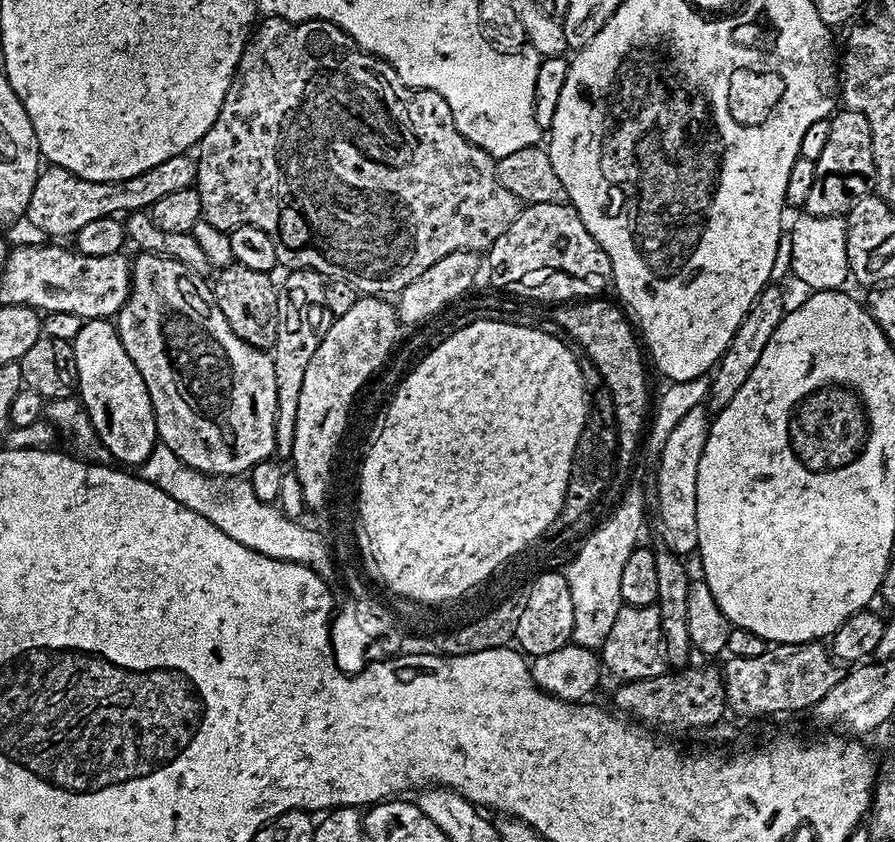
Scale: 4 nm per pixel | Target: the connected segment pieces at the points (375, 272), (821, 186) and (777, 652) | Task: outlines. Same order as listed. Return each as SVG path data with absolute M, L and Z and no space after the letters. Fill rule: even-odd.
M276 18L276 21L261 34L260 41L258 41L256 45L254 44L255 43L244 53L244 61L238 66L238 74L230 86L228 101L222 110L222 114L218 118L218 122L214 122L214 126L204 135L202 143L199 145L200 180L198 180L198 184L199 187L204 189L208 204L208 220L211 221L211 223L221 224L221 229L224 230L237 228L243 224L246 226L254 226L254 230L262 230L262 234L266 234L266 238L270 238L270 242L274 242L274 250L278 250L278 262L283 271L296 272L292 274L299 274L300 276L313 276L325 282L339 279L344 280L357 291L360 298L365 296L394 296L404 298L418 286L418 282L422 282L422 278L426 278L426 274L430 274L430 270L434 270L434 266L438 266L438 262L446 262L446 258L450 258L450 254L454 254L455 252L484 250L489 246L499 244L500 241L506 238L506 234L510 234L510 230L514 230L514 226L518 226L518 222L522 222L522 218L528 215L530 211L528 205L524 204L522 198L518 198L518 194L514 194L503 180L501 157L489 151L489 149L483 145L475 144L473 140L465 135L460 128L460 124L456 121L456 115L448 99L444 97L441 92L426 90L425 88L411 88L408 84L404 83L402 74L396 69L395 62L389 60L388 57L383 54L377 54L375 51L365 48L356 37L348 33L340 24L336 24L333 20L322 20L319 18L314 20Z
M837 110L824 125L826 146L822 146L822 154L818 154L816 163L811 165L812 185L808 208L820 214L835 213L852 198L858 198L858 194L869 191L874 184L876 163L872 146L872 127L862 113L847 111Z
M809 638L807 640L790 640L787 642L776 642L769 647L768 652L764 656L758 658L742 658L741 660L733 659L730 664L730 692L733 697L736 696L744 704L752 704L748 706L771 706L776 710L784 710L780 708L792 708L795 704L816 704L819 700L827 701L831 697L832 693L836 691L836 688L843 682L847 676L850 675L849 665L842 660L838 659L829 648L827 643L823 644L823 639Z

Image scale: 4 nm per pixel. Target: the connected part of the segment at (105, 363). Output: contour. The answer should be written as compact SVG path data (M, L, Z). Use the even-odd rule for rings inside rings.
M102 316L80 320L78 330L70 341L72 375L75 395L86 406L98 434L116 456L135 458L146 454L154 439L152 403L138 366L126 354L116 332L115 323Z

